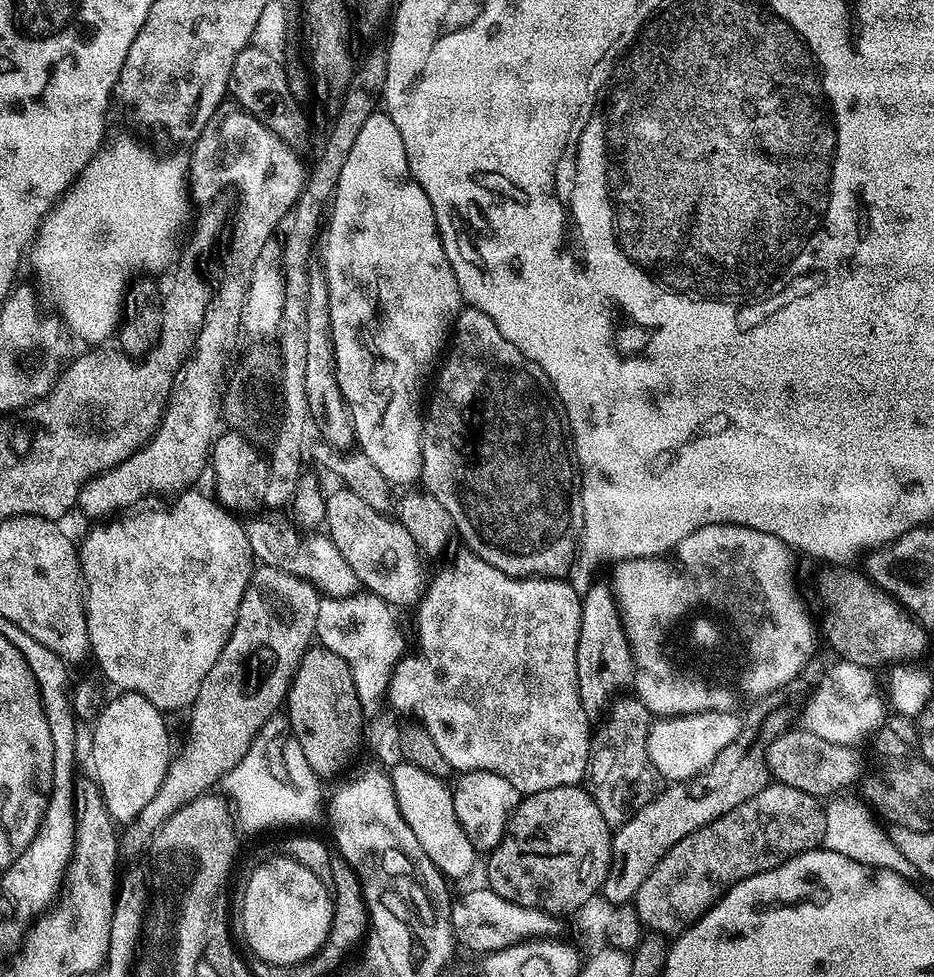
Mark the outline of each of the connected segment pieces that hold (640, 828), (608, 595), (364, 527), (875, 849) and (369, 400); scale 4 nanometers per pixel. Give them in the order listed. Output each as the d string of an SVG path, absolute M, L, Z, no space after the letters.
M734 743L726 750L722 750L722 754L718 754L718 758L714 758L714 762L710 765L708 771L700 773L692 780L669 783L665 792L664 789L659 791L655 799L634 813L621 828L613 831L612 861L604 879L602 894L610 894L610 898L614 898L614 906L635 901L636 892L642 886L642 882L646 882L650 870L654 870L656 863L675 844L682 842L682 838L686 838L686 834L694 834L694 830L722 818L722 814L730 814L730 810L742 806L742 802L754 798L754 794L758 794L769 784L770 773L767 767L752 768L751 758L740 756L740 747L739 743Z
M593 583L583 595L580 603L580 633L578 634L578 690L582 710L596 714L609 707L613 698L619 697L624 687L634 680L632 648L624 633L624 622L620 618L616 599L607 583Z
M345 486L326 496L324 524L326 534L338 546L338 554L346 558L346 566L356 575L357 581L369 593L391 606L397 604L419 605L426 591L426 576L420 565L421 553L414 538L395 519L371 509Z
M837 795L825 803L826 834L823 835L822 846L825 851L842 854L854 862L870 865L872 868L889 869L898 874L905 873L908 860L894 846L891 835L876 822L877 817L871 807L859 797Z
M377 110L366 118L362 130L358 130L358 138L354 138L354 146L350 146L350 154L346 154L346 162L342 166L342 174L338 178L335 197L330 205L330 215L326 220L328 237L324 240L324 268L322 275L328 280L330 294L330 326L334 338L334 358L336 359L336 377L338 386L348 404L348 413L352 415L352 425L356 431L355 443L366 457L382 472L388 483L412 484L420 480L422 470L422 454L420 453L420 433L422 431L422 400L420 404L420 384L424 371L432 364L436 355L441 355L450 333L453 331L456 318L462 311L458 278L446 258L446 250L440 241L440 231L436 228L436 219L430 206L430 200L418 186L416 179L408 169L406 148L402 146L402 134L398 134L398 126L388 117L387 112Z

